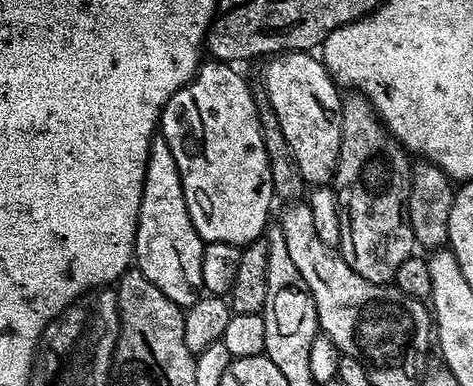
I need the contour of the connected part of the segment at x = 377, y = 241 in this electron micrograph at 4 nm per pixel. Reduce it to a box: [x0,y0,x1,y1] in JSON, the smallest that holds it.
[333,93,416,284]

